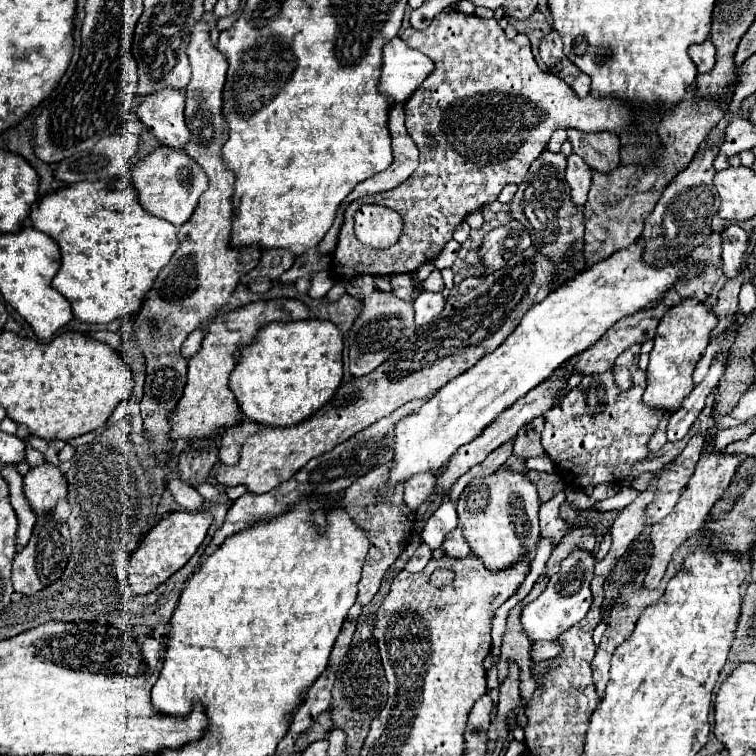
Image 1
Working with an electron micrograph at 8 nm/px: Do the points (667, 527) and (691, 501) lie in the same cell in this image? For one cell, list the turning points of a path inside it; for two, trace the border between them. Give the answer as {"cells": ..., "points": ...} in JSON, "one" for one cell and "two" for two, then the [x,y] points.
{"cells":"one","points":[[682,518]]}

